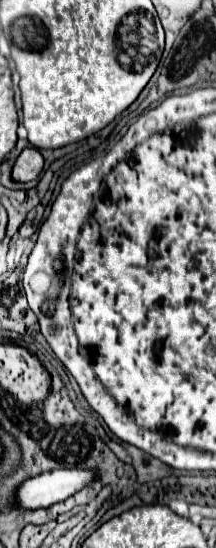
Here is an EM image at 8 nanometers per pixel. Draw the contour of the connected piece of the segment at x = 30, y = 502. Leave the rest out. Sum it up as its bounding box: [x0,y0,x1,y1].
[17,470,93,508]

